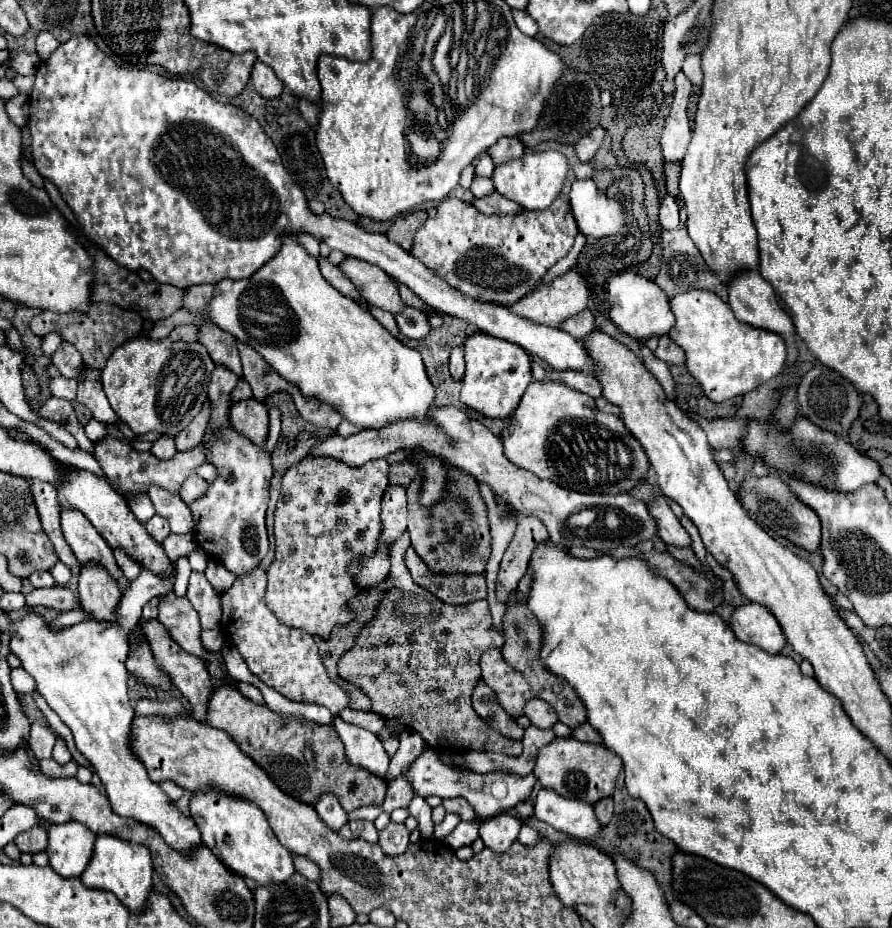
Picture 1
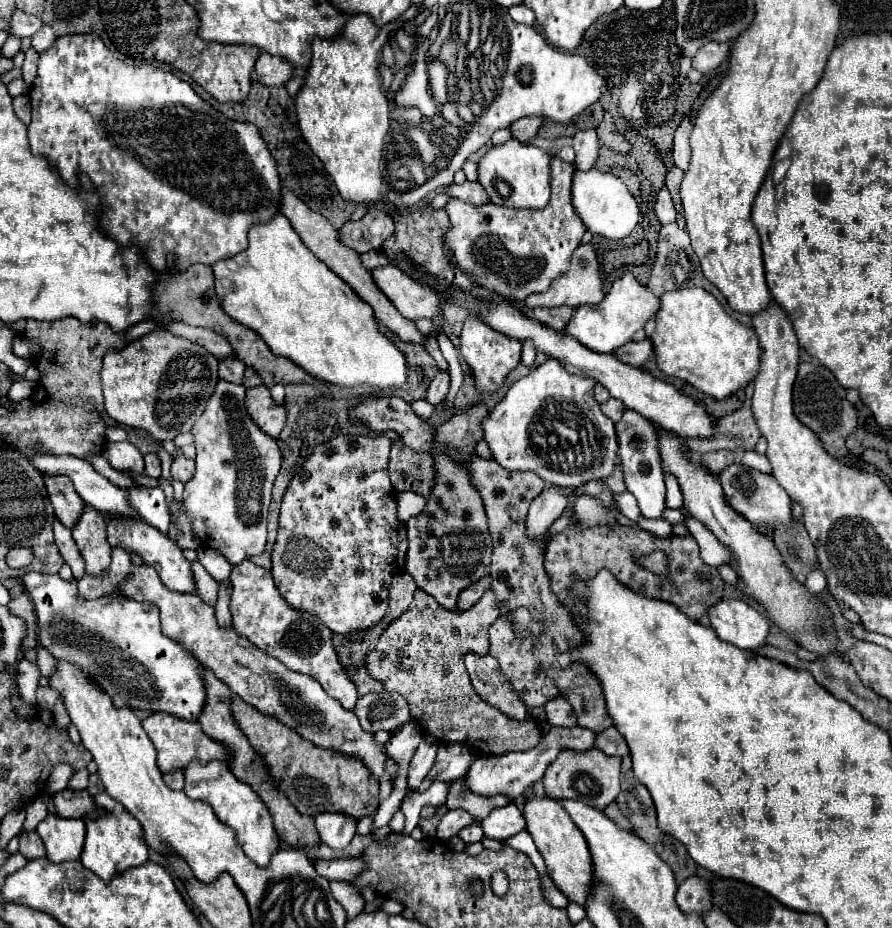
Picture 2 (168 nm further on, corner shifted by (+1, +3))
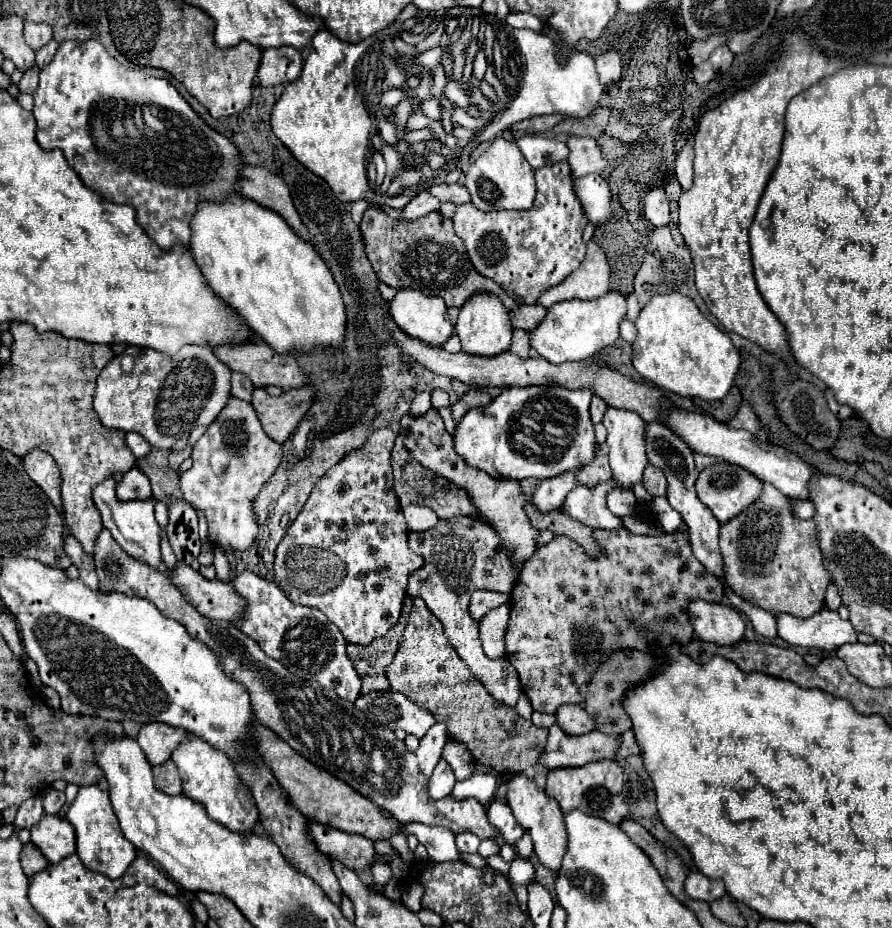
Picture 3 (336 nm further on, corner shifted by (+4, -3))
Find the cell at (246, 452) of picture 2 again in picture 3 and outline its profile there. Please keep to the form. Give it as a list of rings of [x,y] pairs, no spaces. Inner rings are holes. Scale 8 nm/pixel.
[[[230,397],[228,407],[220,411],[216,421],[208,427],[208,431],[196,441],[194,451],[192,451],[192,467],[180,477],[180,487],[184,493],[184,499],[200,509],[206,515],[208,521],[208,535],[214,545],[222,549],[232,549],[232,551],[246,551],[252,547],[258,535],[256,519],[252,515],[252,499],[256,499],[258,491],[262,485],[270,479],[270,475],[276,471],[276,467],[282,461],[282,445],[272,441],[264,431],[262,425],[252,409],[250,403],[244,403],[236,397]]]

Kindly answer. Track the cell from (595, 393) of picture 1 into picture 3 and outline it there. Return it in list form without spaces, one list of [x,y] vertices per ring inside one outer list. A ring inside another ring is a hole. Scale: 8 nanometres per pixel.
[[[592,397],[592,403],[590,403],[590,419],[592,419],[592,423],[594,423],[594,425],[602,421],[606,407],[608,407],[608,405],[606,405],[602,399]]]

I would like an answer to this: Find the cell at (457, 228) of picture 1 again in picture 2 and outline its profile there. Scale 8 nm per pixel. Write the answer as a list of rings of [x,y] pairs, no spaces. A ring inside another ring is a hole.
[[[553,157],[551,175],[555,177],[555,183],[551,183],[551,199],[543,211],[509,209],[509,207],[499,207],[495,203],[475,207],[459,199],[449,199],[449,203],[445,205],[445,211],[449,215],[449,229],[443,235],[443,249],[449,253],[451,263],[457,265],[473,281],[473,285],[497,293],[499,297],[505,297],[509,301],[523,301],[529,293],[547,291],[551,281],[569,269],[571,253],[577,249],[583,233],[587,231],[587,227],[577,217],[571,205],[573,173],[575,173],[573,165],[567,165],[565,161]]]

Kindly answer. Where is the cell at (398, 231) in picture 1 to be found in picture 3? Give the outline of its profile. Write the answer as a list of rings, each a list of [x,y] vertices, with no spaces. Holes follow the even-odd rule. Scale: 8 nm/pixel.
[[[368,207],[360,221],[360,231],[364,239],[364,251],[372,263],[378,279],[390,287],[398,289],[418,289],[424,295],[442,297],[448,307],[462,307],[462,303],[476,291],[492,291],[500,297],[510,313],[512,327],[530,331],[540,319],[544,319],[546,307],[540,305],[518,305],[508,293],[504,293],[498,283],[482,277],[466,253],[464,241],[456,235],[452,221],[432,211],[424,217],[412,221],[392,221],[386,213],[376,207]]]

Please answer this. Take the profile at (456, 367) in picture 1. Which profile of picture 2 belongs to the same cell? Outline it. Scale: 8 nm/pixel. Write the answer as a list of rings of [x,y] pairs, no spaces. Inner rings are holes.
[[[439,371],[431,381],[431,387],[427,391],[427,401],[431,405],[437,405],[443,399],[443,395],[447,395],[447,391],[449,391],[449,373]]]

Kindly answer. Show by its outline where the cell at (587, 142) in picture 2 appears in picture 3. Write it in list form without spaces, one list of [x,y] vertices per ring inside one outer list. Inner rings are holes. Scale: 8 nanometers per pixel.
[[[570,137],[568,145],[568,163],[574,177],[586,177],[590,173],[602,173],[606,167],[606,155],[600,151],[600,145],[592,137]]]

